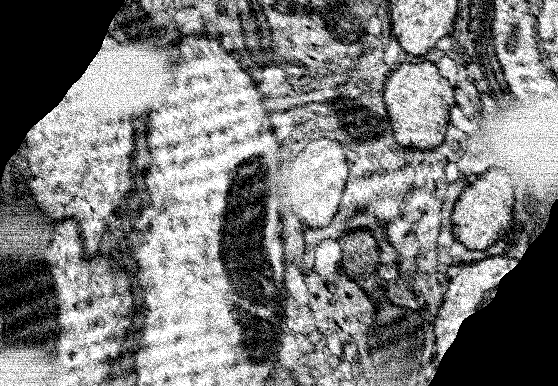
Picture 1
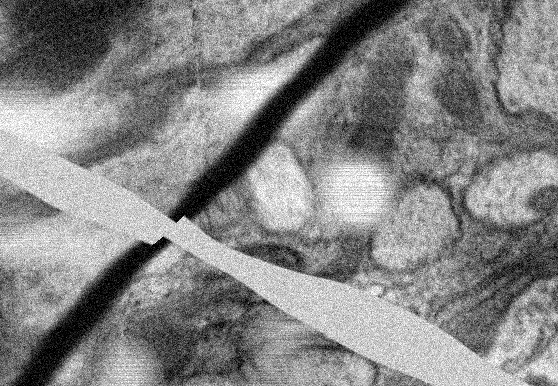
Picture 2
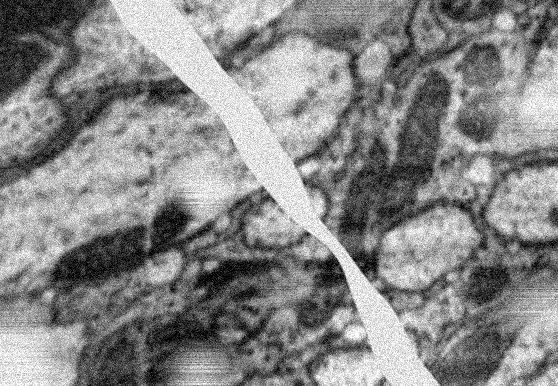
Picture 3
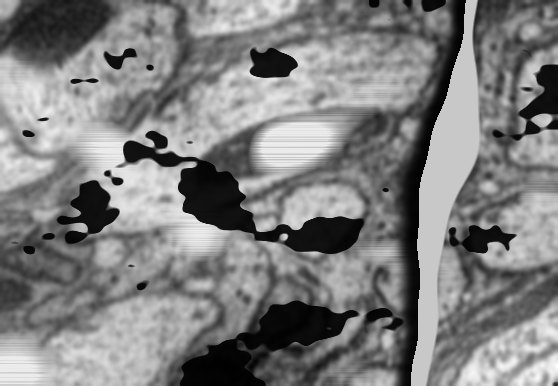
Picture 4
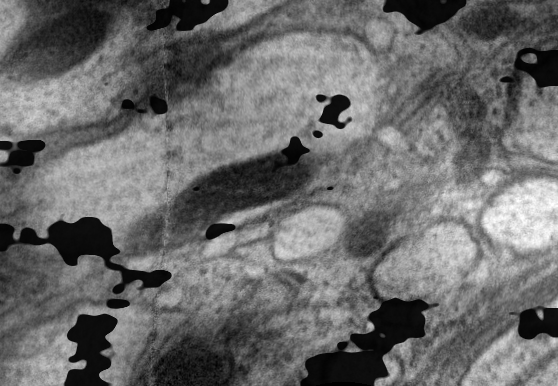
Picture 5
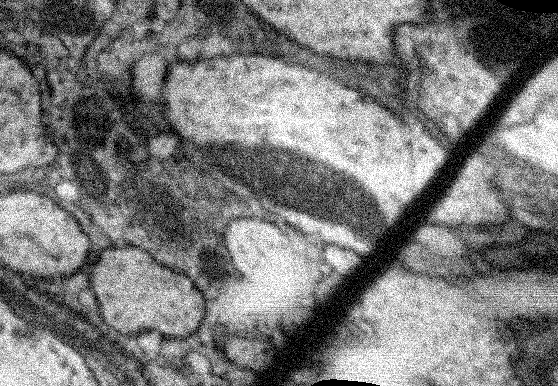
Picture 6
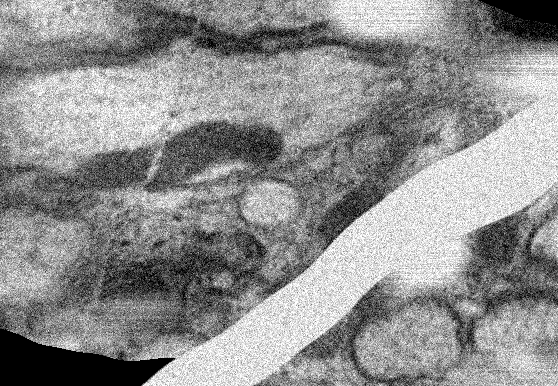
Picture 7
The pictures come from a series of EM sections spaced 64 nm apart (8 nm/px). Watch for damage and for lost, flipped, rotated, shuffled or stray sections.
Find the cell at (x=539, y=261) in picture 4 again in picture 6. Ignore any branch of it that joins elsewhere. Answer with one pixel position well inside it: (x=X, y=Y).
(x=31, y=235)

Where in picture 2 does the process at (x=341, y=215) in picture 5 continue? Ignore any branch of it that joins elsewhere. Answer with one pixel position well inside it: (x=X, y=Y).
(x=278, y=189)

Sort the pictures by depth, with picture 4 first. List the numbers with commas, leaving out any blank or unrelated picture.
4, 6, 5, 1, 7, 2, 3

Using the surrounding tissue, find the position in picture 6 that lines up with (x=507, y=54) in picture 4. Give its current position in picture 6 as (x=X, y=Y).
(x=38, y=63)

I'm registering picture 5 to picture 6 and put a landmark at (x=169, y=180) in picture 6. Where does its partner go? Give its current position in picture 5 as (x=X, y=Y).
(x=395, y=171)

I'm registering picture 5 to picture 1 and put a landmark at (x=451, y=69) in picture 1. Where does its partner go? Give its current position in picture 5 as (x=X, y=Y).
(x=476, y=275)

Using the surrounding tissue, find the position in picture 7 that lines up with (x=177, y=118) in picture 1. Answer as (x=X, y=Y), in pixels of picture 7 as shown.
(x=322, y=72)

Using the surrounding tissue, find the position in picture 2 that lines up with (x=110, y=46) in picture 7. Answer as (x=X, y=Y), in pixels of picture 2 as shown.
(x=118, y=133)

